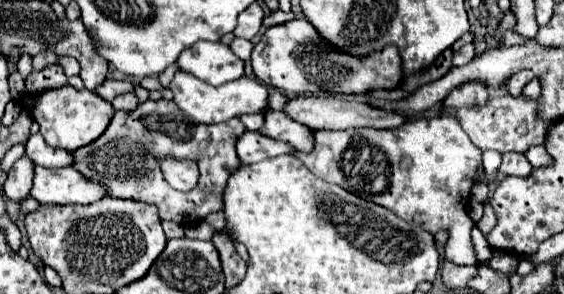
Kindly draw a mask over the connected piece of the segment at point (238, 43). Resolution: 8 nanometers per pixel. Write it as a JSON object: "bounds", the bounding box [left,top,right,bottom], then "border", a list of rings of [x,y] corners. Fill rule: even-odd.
{"bounds":[231,39,253,61],"border":[[[233,39],[233,43],[231,43],[231,51],[243,61],[249,61],[251,49],[253,49],[251,41],[245,41],[245,39]]]}

